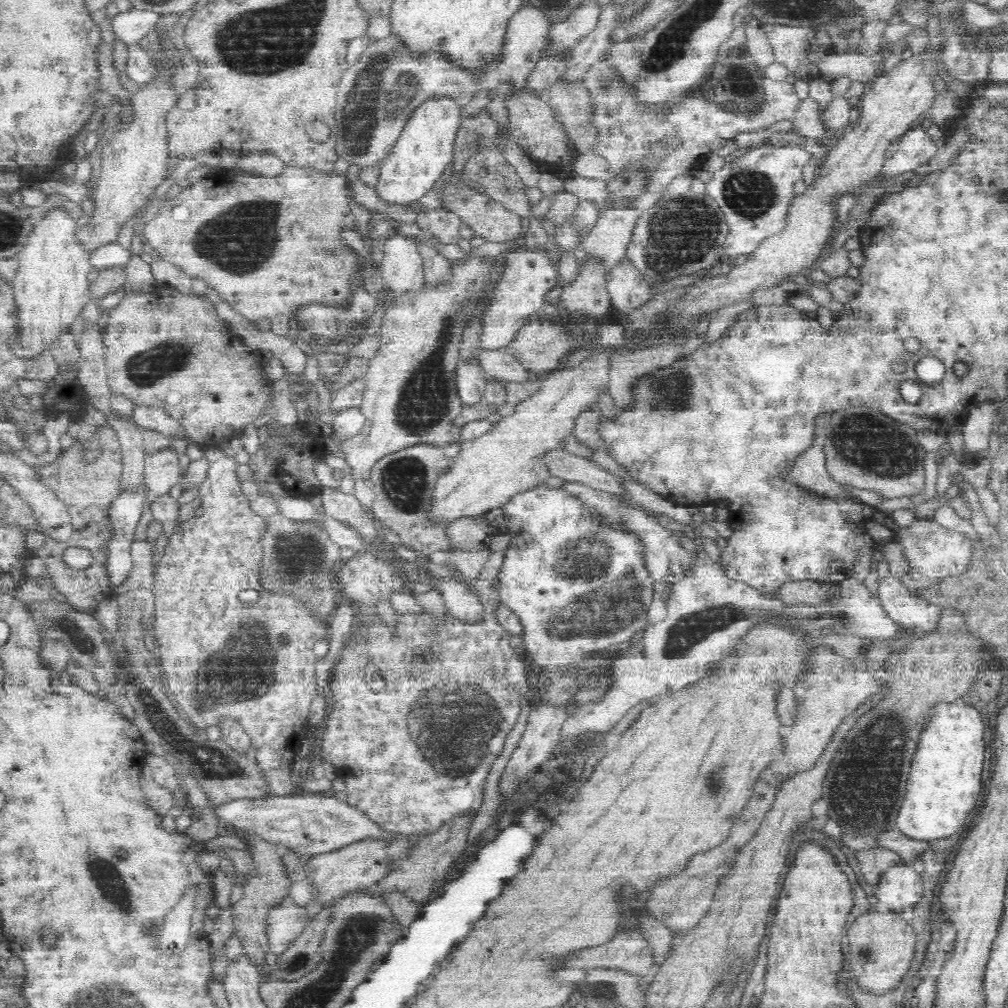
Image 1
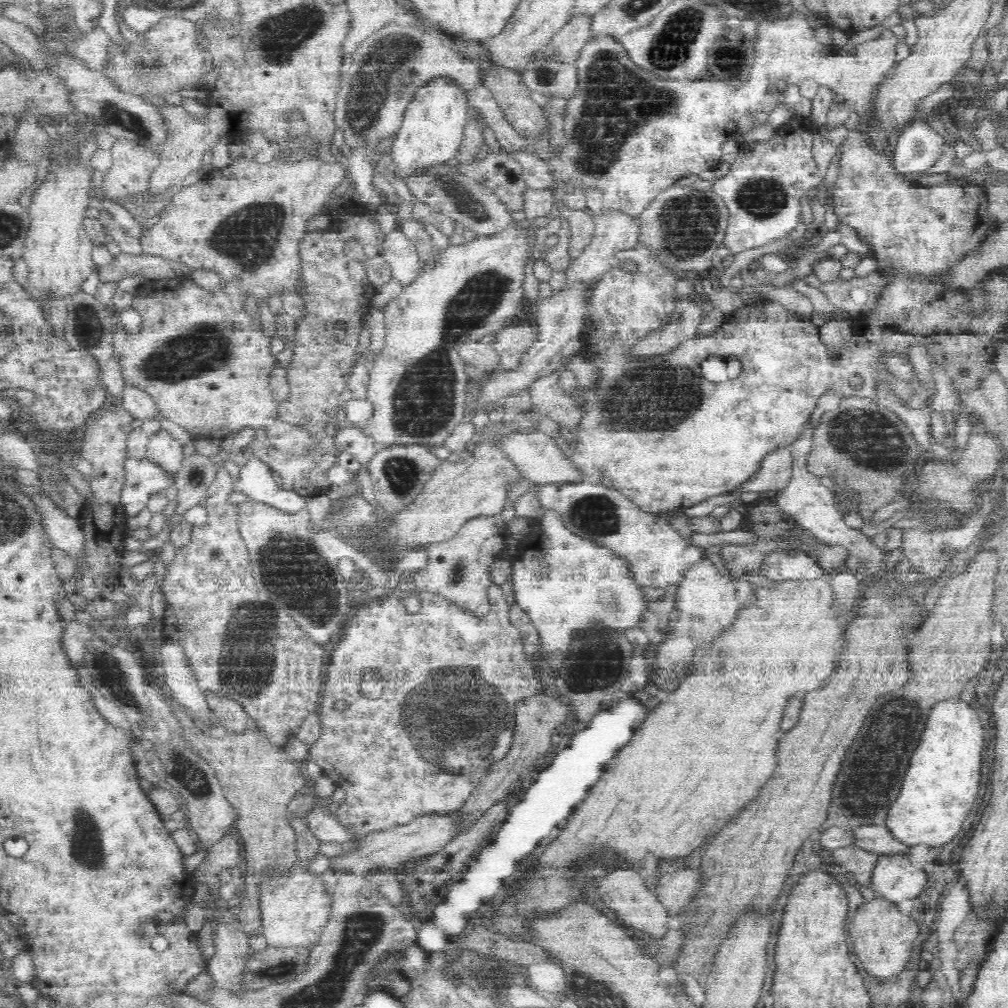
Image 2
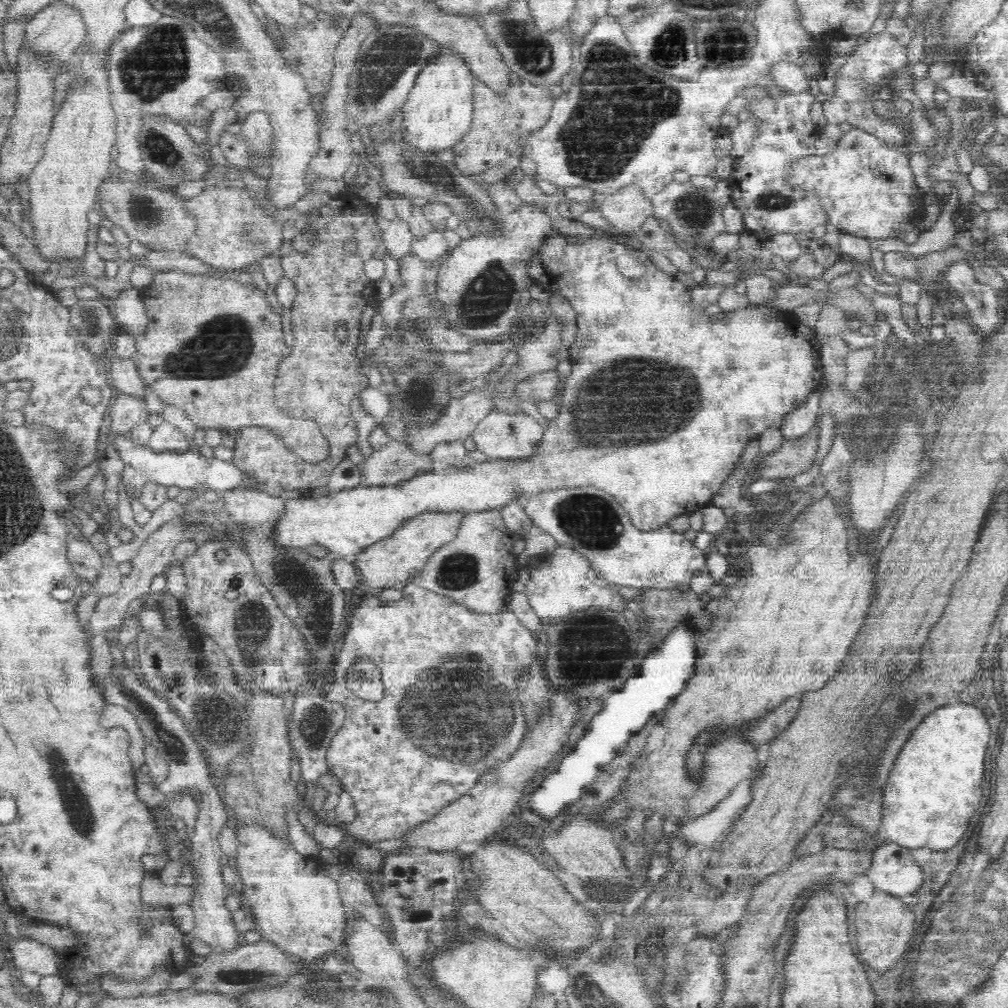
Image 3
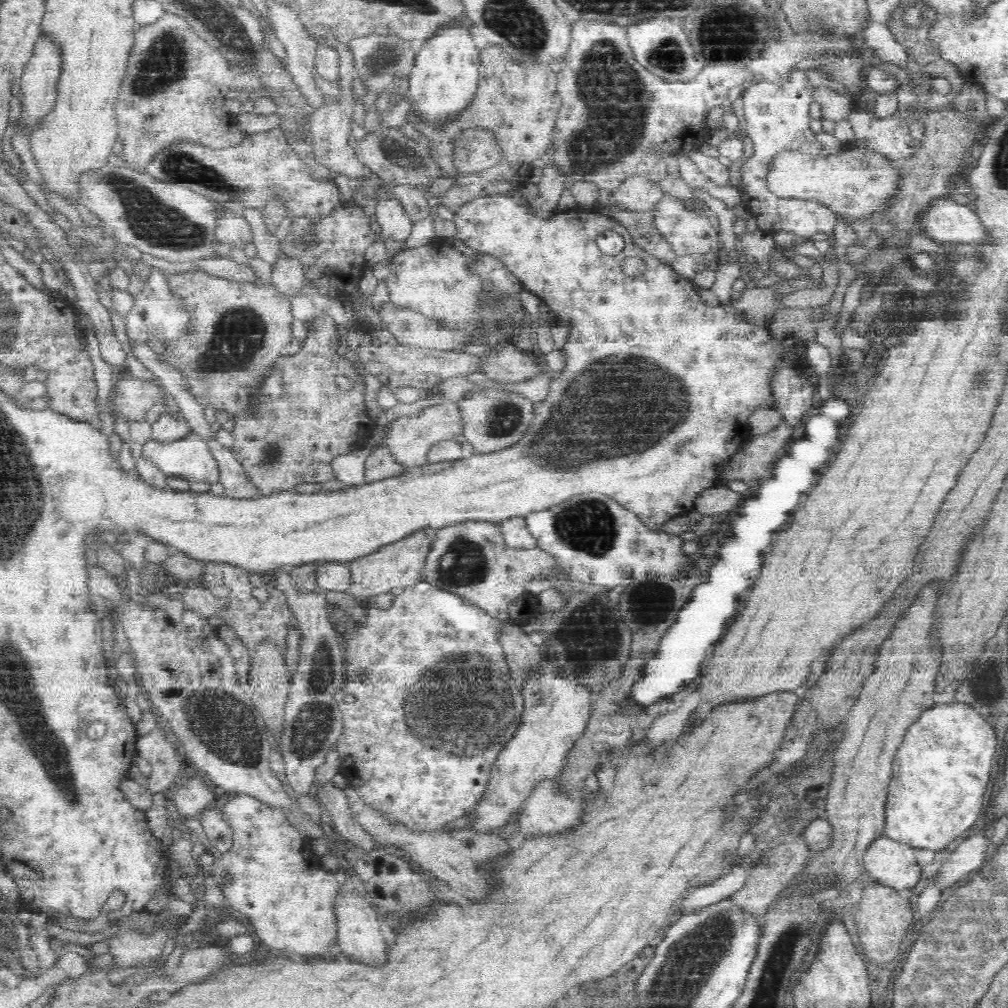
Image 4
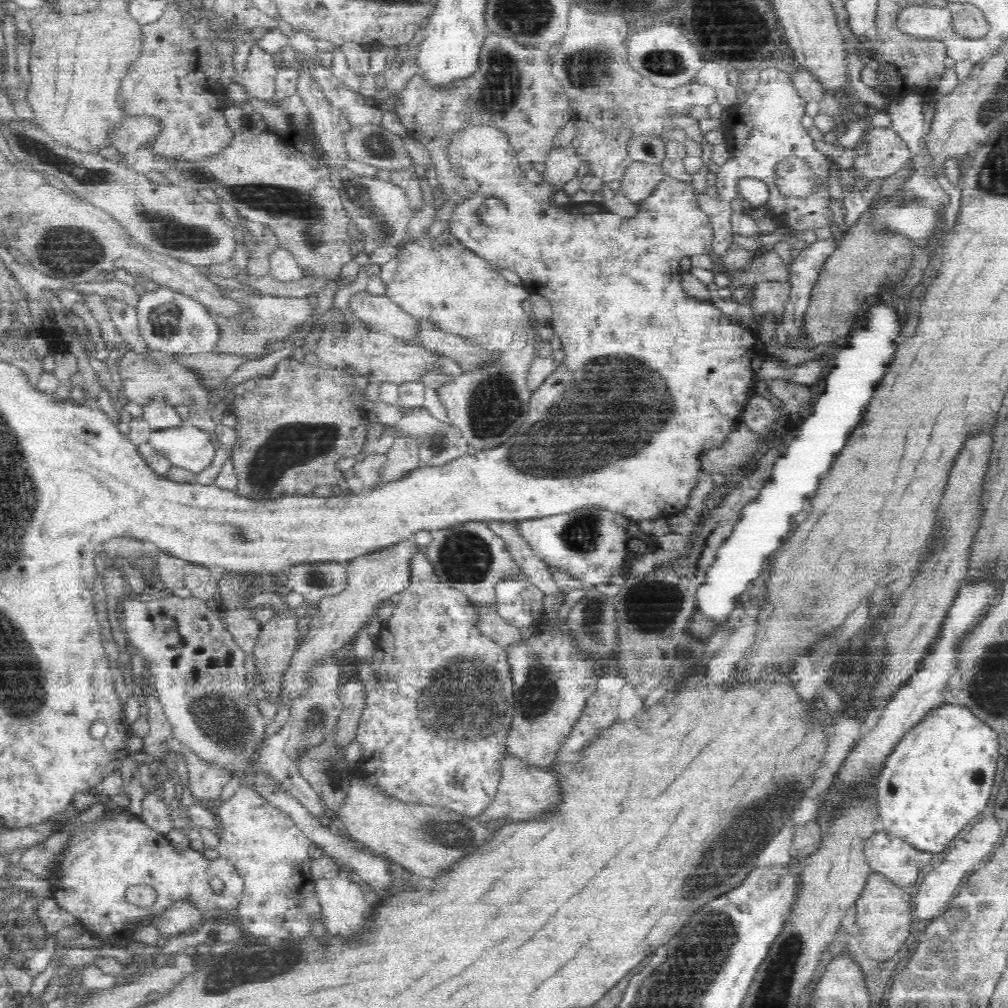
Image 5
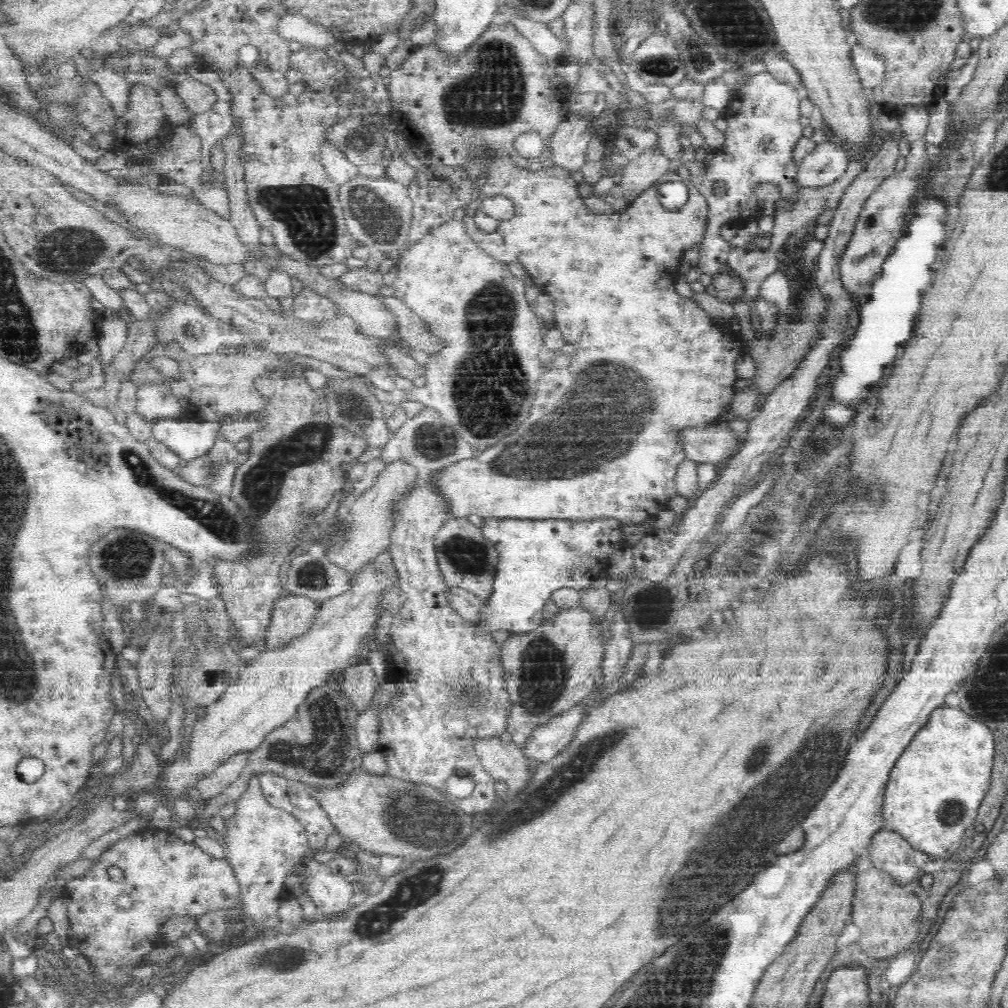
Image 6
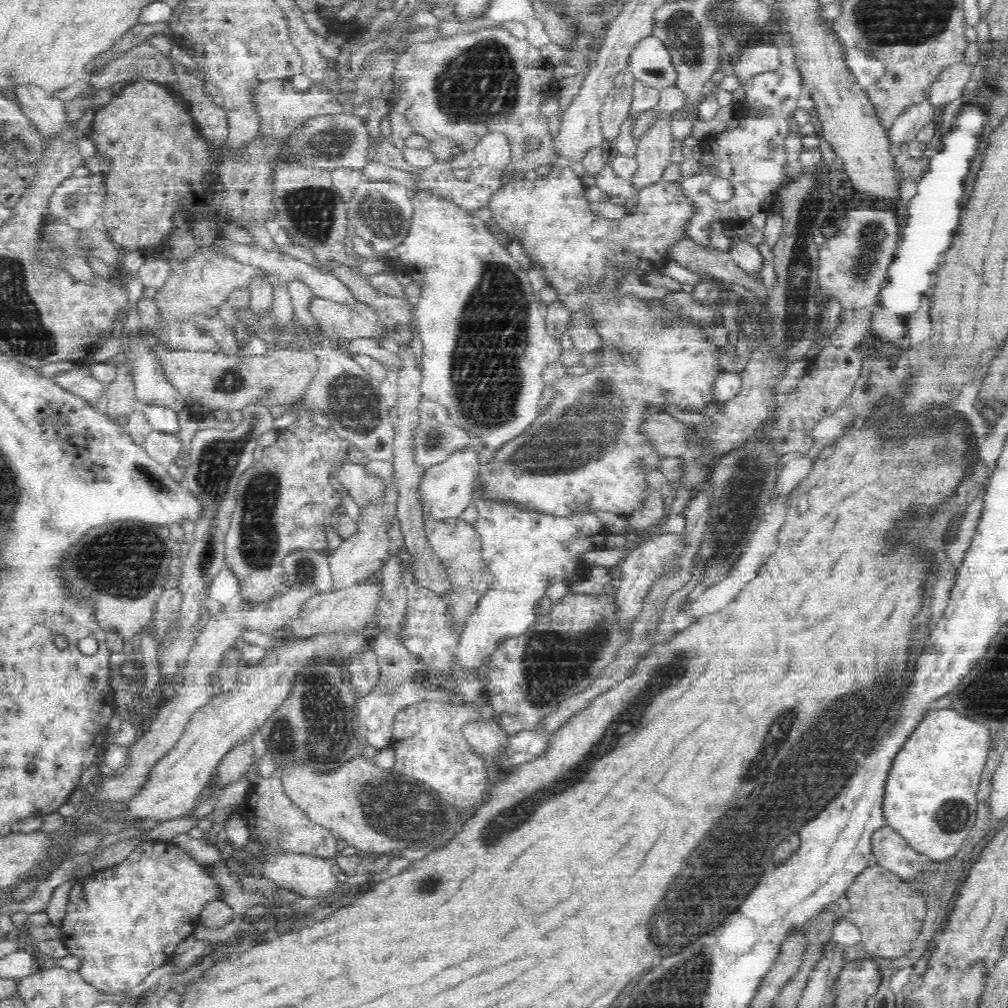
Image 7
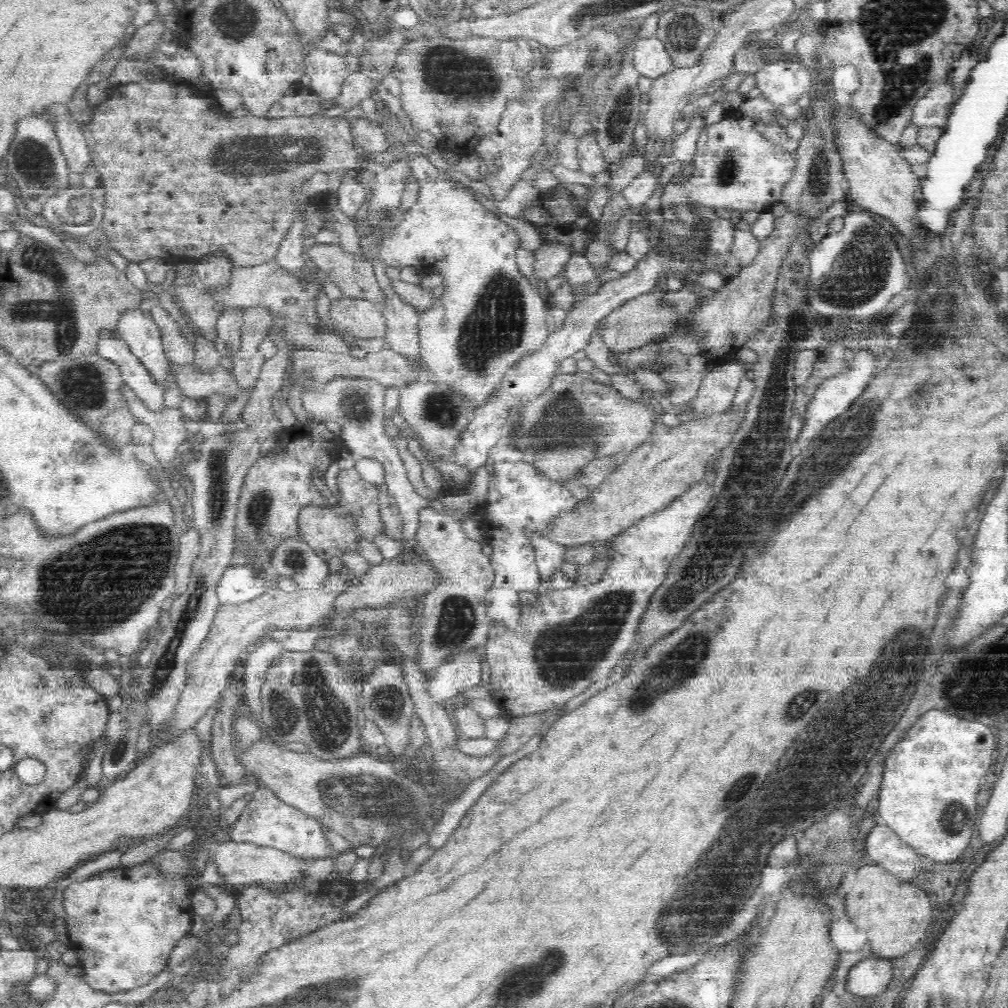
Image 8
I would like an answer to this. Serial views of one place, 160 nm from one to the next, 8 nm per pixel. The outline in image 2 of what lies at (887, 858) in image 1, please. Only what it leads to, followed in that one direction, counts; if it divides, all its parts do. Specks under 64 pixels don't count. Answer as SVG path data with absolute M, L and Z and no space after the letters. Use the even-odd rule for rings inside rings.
M850 845L833 851L830 864L833 867L844 864L846 870L850 870L854 883L859 886L870 885L877 860L881 856L880 853L864 850L858 845Z

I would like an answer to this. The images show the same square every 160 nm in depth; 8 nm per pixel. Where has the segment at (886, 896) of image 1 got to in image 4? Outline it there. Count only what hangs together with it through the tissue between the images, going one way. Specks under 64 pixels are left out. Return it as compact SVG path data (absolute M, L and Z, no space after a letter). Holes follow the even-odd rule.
M880 835L865 852L864 864L871 882L896 891L917 891L921 868L910 845Z

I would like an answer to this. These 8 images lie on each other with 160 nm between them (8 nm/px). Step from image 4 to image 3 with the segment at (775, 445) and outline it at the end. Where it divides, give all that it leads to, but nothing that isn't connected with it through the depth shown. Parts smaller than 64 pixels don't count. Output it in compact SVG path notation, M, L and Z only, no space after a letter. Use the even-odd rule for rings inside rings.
M813 428L797 443L785 442L778 452L763 460L761 476L781 479L804 475L818 458L818 440L820 428Z

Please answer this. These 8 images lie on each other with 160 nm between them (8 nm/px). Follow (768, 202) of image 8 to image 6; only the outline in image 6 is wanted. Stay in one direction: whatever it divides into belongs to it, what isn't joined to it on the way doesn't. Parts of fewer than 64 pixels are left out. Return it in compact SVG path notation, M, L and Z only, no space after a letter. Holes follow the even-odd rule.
M769 71L753 76L748 84L741 91L737 92L731 105L723 113L727 122L725 130L724 144L721 144L713 154L713 159L707 166L707 173L702 177L692 178L692 183L696 191L705 199L709 208L709 221L705 239L698 245L699 263L698 269L702 273L715 276L718 273L724 273L728 270L727 262L732 248L731 245L722 243L719 240L720 230L724 224L729 224L733 218L742 217L745 214L756 213L750 190L759 183L776 185L780 191L778 200L788 203L790 208L794 206L804 194L803 190L808 187L798 181L800 174L800 162L794 161L793 149L800 142L803 136L803 127L800 123L802 114L800 113L800 98L798 98L798 89L791 88L784 84L780 79L774 77ZM716 186L724 187L724 194L718 196L714 192Z

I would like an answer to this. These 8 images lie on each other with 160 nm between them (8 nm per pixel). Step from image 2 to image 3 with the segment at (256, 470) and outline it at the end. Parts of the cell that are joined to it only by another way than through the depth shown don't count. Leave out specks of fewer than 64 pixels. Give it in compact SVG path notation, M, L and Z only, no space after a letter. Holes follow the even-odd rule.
M116 436L112 448L118 453L120 461L124 463L119 482L122 483L122 490L130 502L141 500L143 488L149 484L178 486L178 488L192 488L205 484L209 490L216 492L233 491L234 489L252 489L252 491L264 491L263 480L244 472L233 462L221 461L220 459L204 461L202 457L188 451L186 454L162 453L156 454L148 446L135 445L130 436Z

